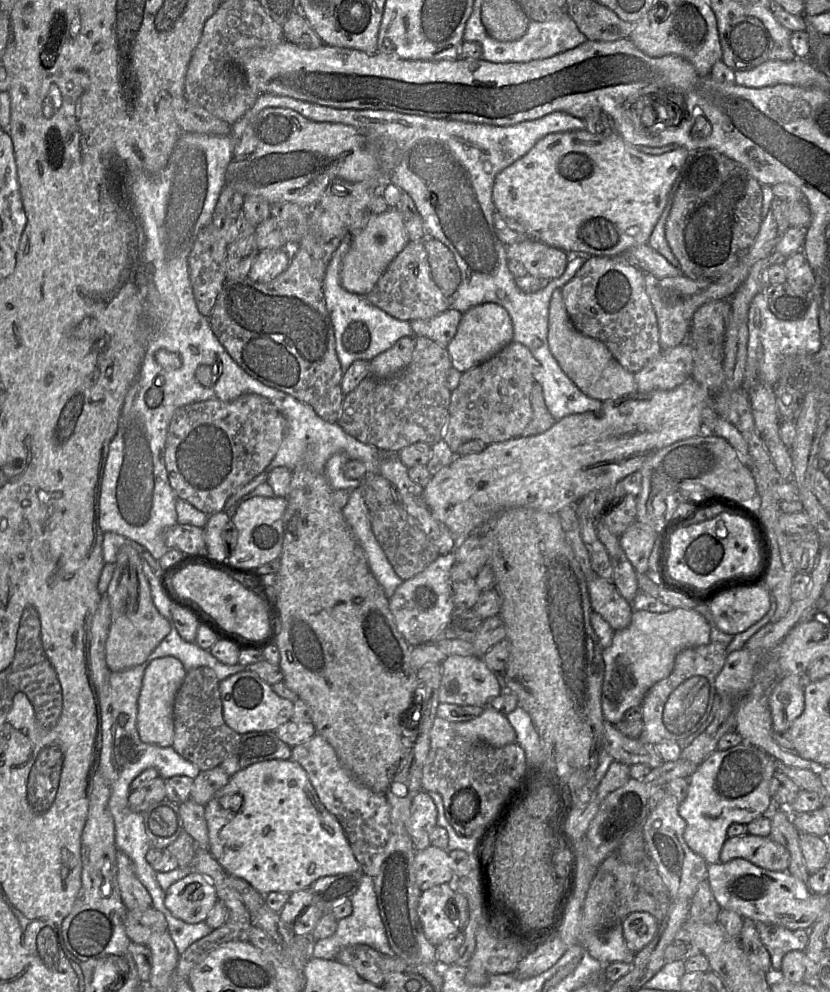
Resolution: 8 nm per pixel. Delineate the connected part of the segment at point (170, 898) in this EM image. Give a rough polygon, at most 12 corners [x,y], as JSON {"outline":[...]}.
{"outline":[[193,871],[168,888],[164,904],[188,924],[205,922],[217,900]]}

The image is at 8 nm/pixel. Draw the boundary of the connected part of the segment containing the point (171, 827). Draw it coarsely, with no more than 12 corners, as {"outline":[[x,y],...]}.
{"outline":[[167,799],[142,813],[150,848],[163,851],[183,832]]}

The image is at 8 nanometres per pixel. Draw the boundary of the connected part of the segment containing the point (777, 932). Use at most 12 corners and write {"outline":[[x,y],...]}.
{"outline":[[756,923],[768,951],[771,972],[778,975],[783,957],[804,951],[807,930]]}

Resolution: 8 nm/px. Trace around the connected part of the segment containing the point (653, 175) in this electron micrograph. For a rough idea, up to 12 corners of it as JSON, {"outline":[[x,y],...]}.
{"outline":[[552,133],[496,212],[566,253],[648,243],[689,154]]}

